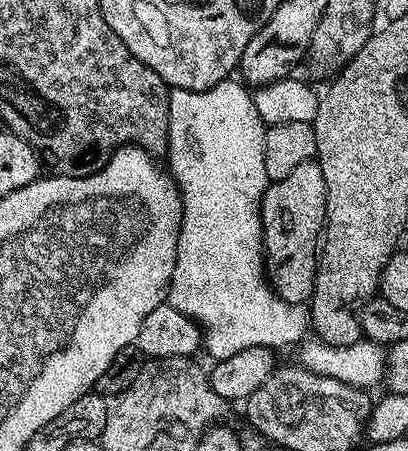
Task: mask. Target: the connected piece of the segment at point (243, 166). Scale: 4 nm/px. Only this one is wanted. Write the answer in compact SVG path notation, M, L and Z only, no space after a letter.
M226 77L209 90L172 90L168 95L166 166L180 187L184 215L180 221L174 276L168 285L166 302L178 312L184 311L184 294L176 294L176 286L188 286L188 282L180 282L180 270L192 270L192 298L188 298L186 316L203 328L202 346L205 351L208 349L212 360L229 358L234 352L255 346L295 347L305 341L310 330L309 311L303 305L284 302L268 285L264 225L260 222L260 201L270 184L264 159L266 125L262 110L252 99L253 91L243 81L235 82L234 79Z

